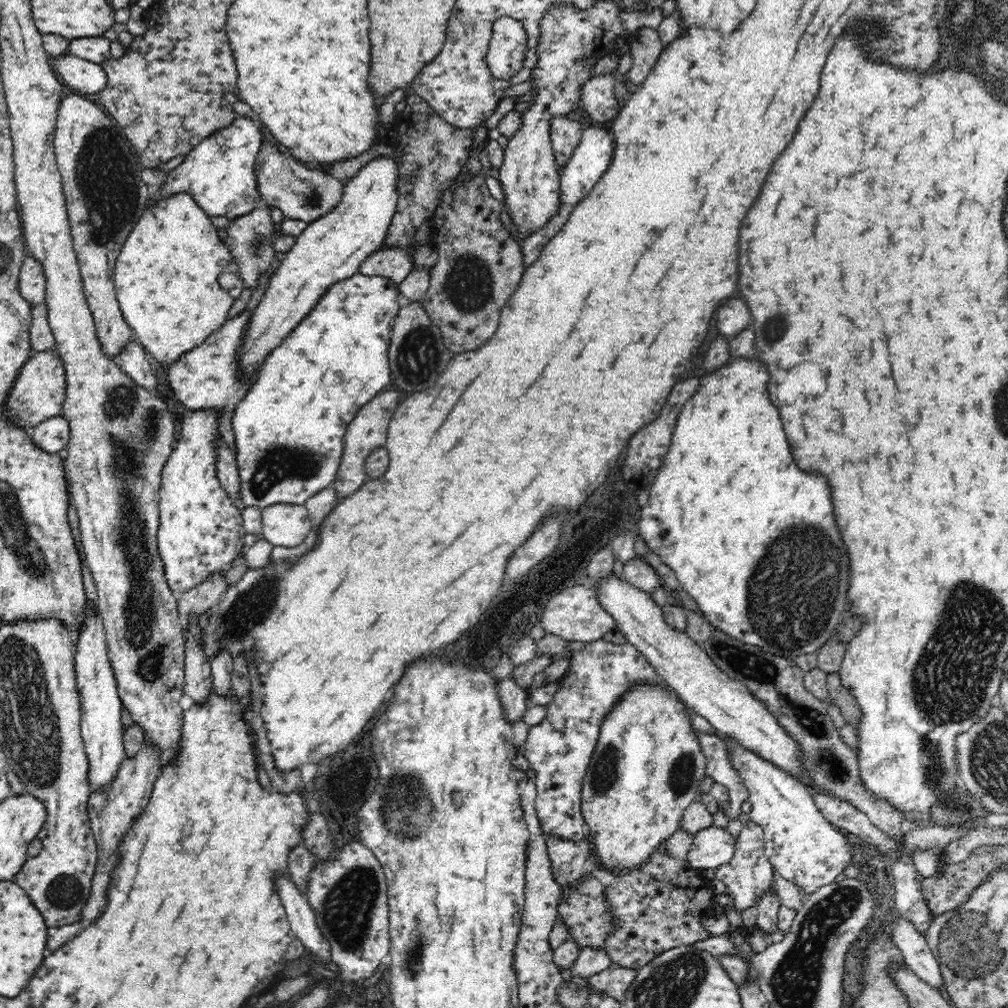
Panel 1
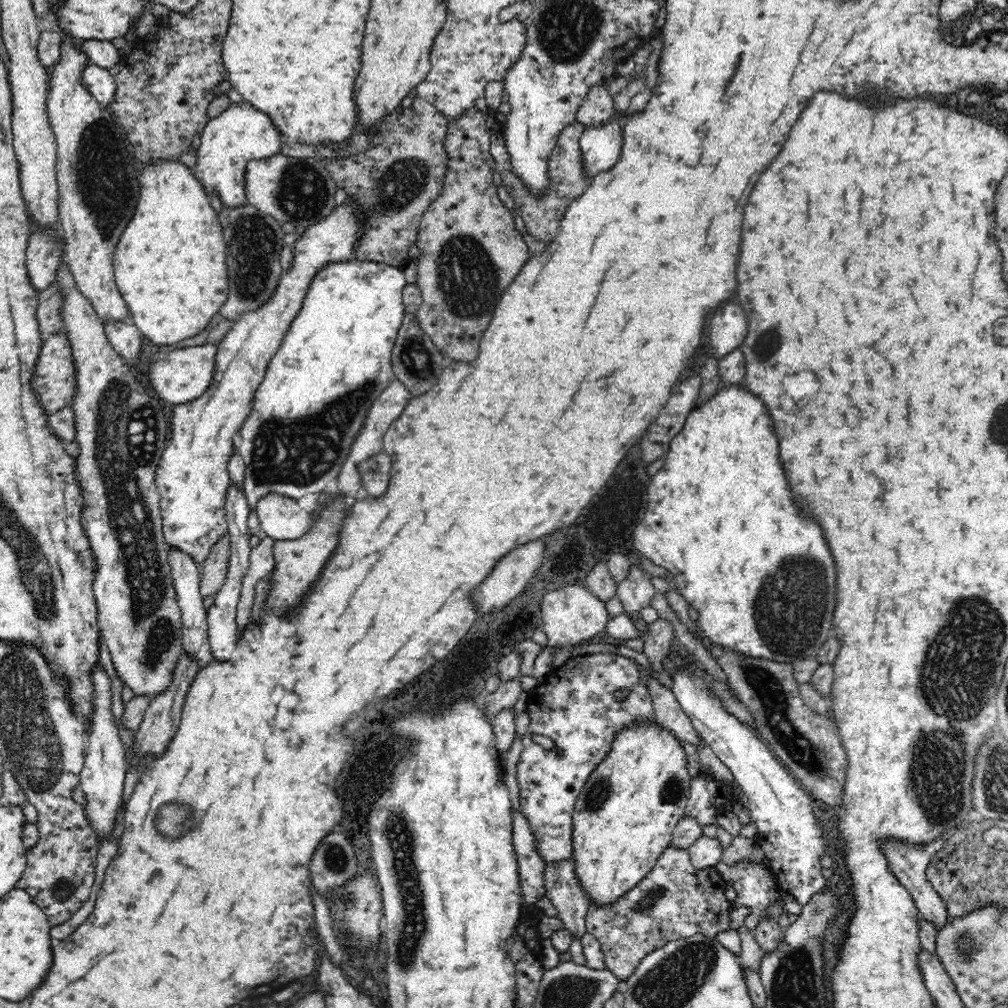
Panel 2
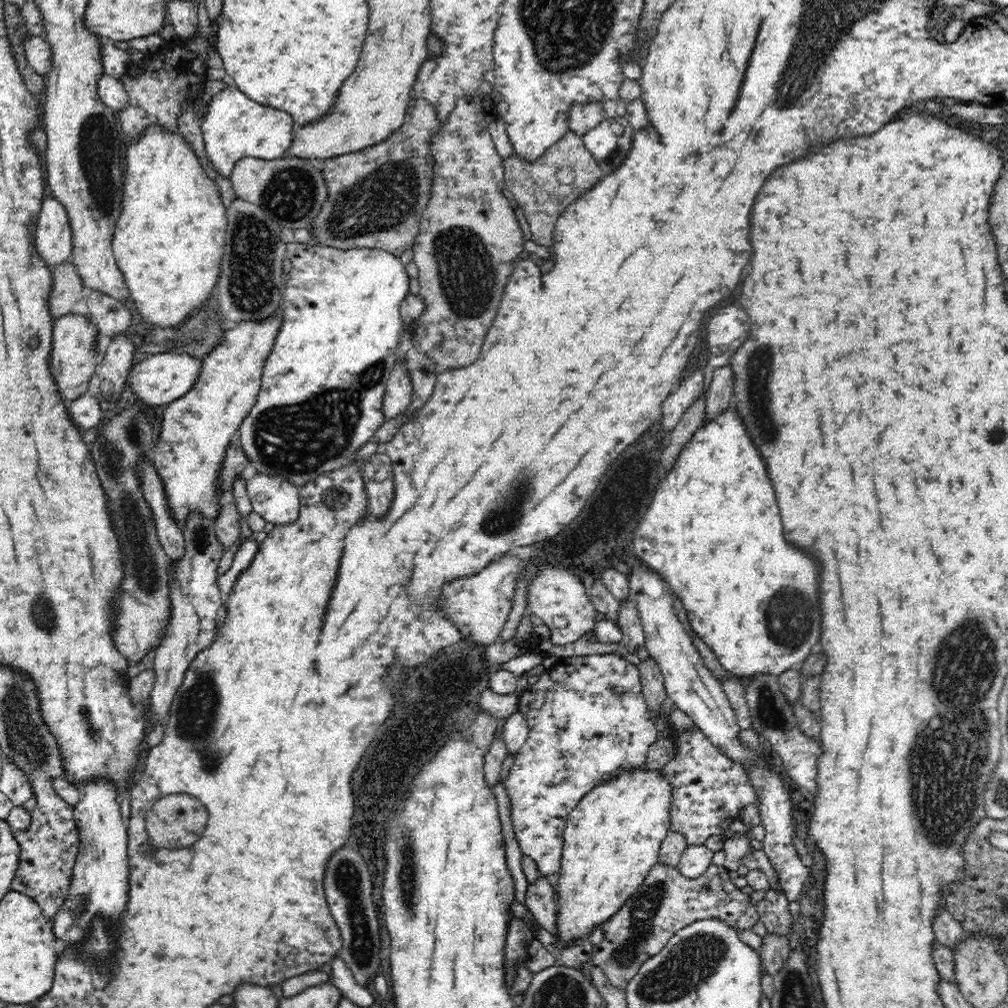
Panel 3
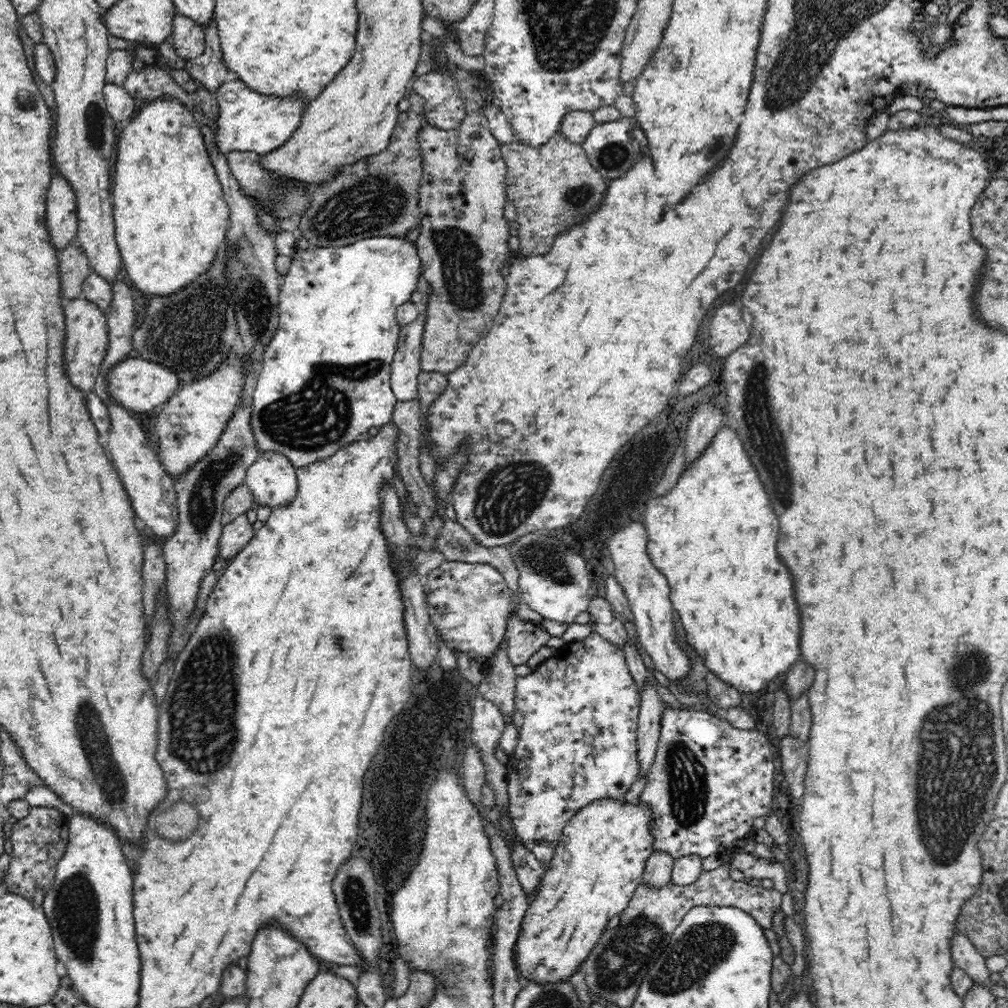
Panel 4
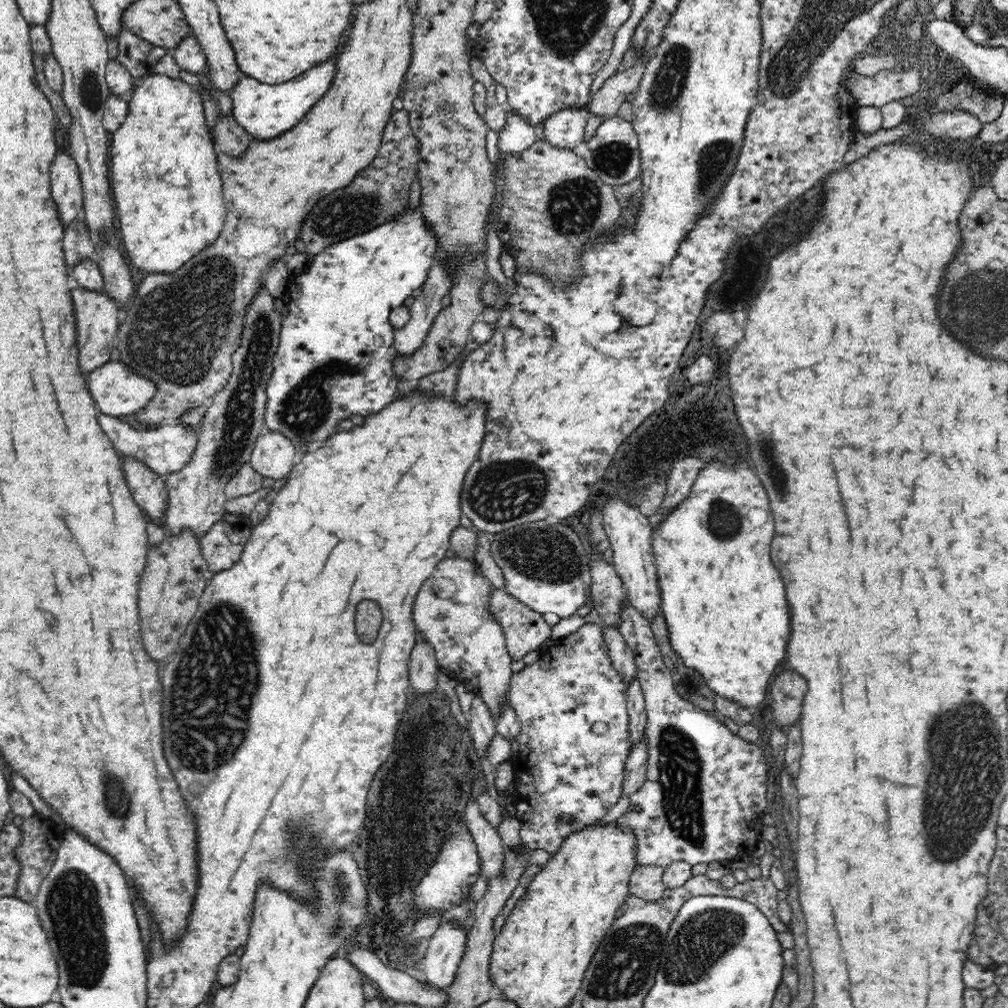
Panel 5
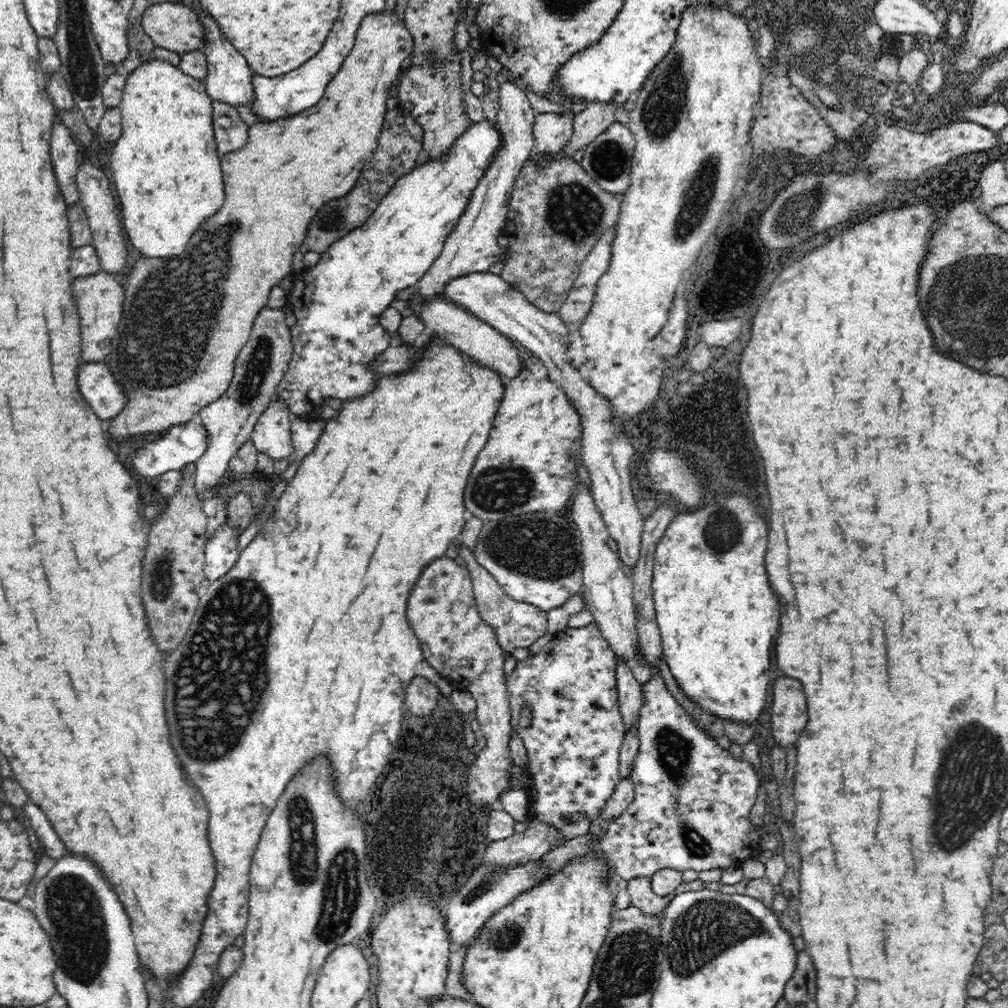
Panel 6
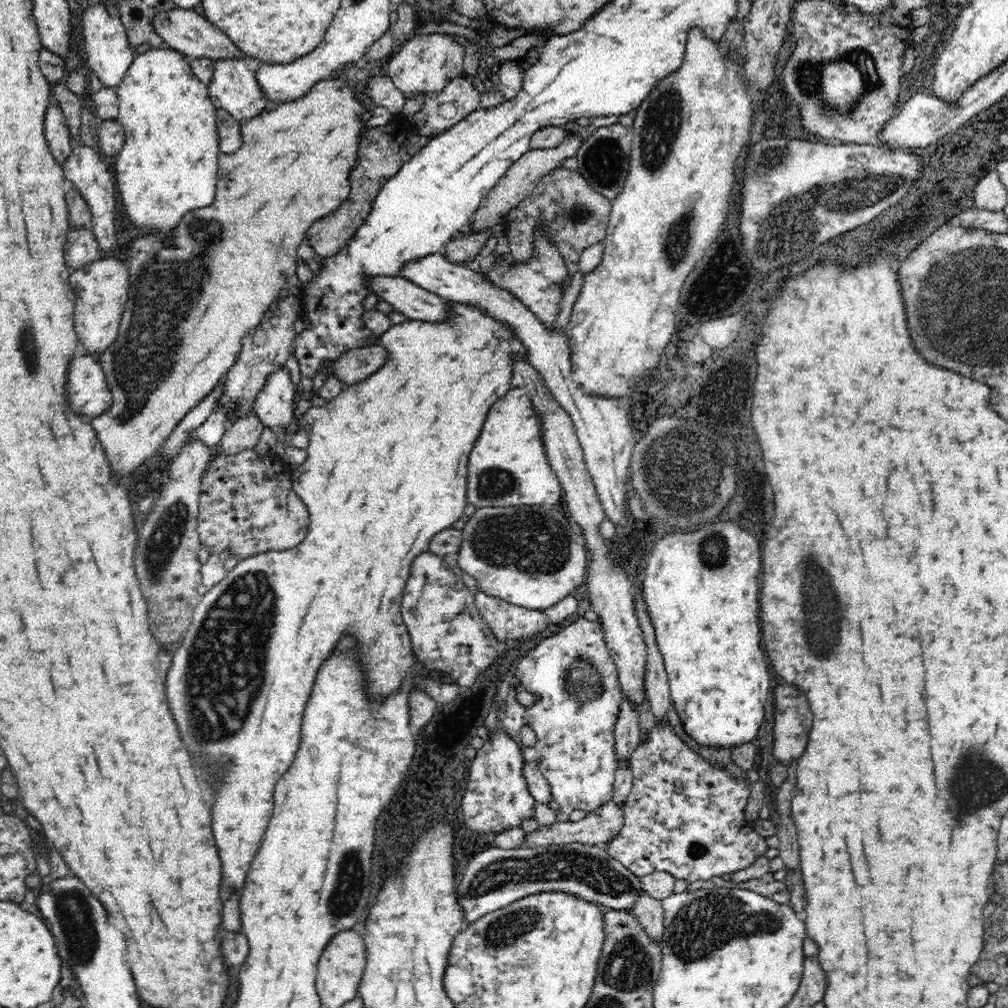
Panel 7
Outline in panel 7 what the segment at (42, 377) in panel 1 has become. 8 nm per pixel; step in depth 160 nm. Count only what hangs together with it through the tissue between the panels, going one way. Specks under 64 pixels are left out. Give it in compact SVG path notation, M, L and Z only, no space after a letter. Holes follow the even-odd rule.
M109 257L94 260L82 268L74 269L69 277L70 285L76 295L74 328L88 355L94 352L104 352L118 336L121 318L129 297L128 274L124 261Z

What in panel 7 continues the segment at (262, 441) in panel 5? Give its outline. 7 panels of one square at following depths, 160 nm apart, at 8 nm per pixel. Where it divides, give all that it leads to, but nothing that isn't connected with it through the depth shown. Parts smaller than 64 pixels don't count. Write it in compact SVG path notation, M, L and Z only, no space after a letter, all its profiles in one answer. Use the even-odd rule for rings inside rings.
M283 365L266 378L264 388L253 403L254 415L283 441L286 436L291 436L287 428L298 412L292 409L294 391L290 373Z

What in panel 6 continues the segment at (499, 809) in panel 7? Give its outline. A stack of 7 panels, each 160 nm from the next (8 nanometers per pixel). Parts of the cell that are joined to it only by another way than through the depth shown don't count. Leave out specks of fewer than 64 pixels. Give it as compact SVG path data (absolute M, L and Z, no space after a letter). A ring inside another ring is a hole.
M453 555L436 558L424 567L420 578L416 580L414 588L410 592L407 602L406 616L413 633L417 637L423 658L435 668L439 674L464 688L465 692L472 693L476 699L475 715L481 729L481 734L486 740L485 748L479 748L476 759L468 776L468 800L474 806L486 806L485 812L490 808L500 807L500 794L512 788L508 783L512 758L510 757L510 737L512 734L510 716L510 694L507 690L507 677L504 673L505 657L503 649L499 646L493 629L481 618L476 606L472 577L468 569L460 566L454 560Z

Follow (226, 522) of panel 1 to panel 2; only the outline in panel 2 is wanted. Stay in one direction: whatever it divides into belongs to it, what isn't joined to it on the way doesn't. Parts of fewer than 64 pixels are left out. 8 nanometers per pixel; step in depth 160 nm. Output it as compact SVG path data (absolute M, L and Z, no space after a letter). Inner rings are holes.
M348 199L330 216L304 229L293 248L292 266L280 278L274 294L256 310L240 314L219 342L214 378L208 390L200 398L173 408L172 433L155 470L163 535L169 548L185 552L199 566L228 530L225 500L231 480L227 464L234 452L238 429L248 420L254 393L270 359L280 348L317 271L330 262L351 260L360 242L360 231L361 224Z

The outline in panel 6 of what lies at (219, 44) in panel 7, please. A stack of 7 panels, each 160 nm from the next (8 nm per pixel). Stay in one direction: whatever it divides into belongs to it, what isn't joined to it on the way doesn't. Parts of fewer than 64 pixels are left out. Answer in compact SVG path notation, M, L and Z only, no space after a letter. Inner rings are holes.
M166 2L149 6L143 12L141 23L157 47L177 53L203 48L203 24L186 5Z

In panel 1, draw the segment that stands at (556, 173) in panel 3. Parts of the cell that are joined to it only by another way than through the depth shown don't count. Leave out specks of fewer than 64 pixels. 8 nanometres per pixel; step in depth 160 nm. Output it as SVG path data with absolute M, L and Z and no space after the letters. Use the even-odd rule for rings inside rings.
M566 115L551 118L552 149L555 155L557 170L562 174L566 164L581 142L583 129L578 121L568 119Z

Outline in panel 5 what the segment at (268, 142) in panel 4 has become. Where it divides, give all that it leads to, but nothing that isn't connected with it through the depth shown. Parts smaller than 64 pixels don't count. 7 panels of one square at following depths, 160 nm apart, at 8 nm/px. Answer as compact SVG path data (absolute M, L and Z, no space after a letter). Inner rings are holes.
M334 54L330 56L326 62L320 62L316 66L312 66L308 70L300 74L300 78L292 78L288 82L282 82L276 85L264 84L258 82L255 78L242 76L242 78L229 90L230 98L232 98L232 111L231 115L234 120L244 128L244 130L252 137L252 140L256 141L268 141L273 140L275 137L288 132L292 126L296 126L306 113L314 106L319 98L331 87L337 65L337 56L340 54Z

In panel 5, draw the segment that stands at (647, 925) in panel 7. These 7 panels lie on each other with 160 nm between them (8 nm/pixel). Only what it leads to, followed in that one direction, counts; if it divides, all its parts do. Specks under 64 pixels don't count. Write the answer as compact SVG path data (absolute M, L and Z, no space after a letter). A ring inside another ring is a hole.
M638 865L628 880L630 895L648 901L662 898L663 893L667 890L666 885L662 883L664 870L665 868L660 866Z

